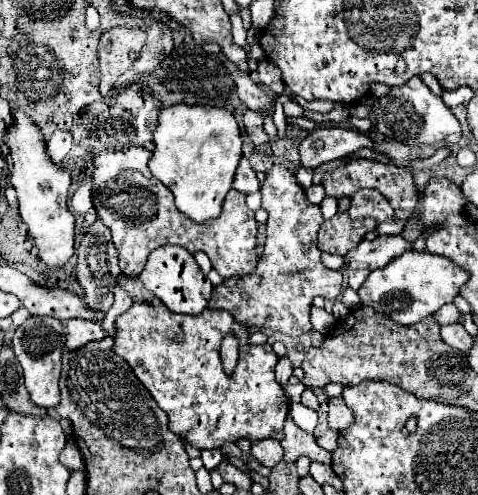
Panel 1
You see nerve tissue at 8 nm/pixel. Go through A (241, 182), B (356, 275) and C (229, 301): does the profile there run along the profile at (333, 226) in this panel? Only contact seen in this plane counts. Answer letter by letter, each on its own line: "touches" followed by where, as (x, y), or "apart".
A: apart
B: touches (354, 247)
C: touches (316, 239)

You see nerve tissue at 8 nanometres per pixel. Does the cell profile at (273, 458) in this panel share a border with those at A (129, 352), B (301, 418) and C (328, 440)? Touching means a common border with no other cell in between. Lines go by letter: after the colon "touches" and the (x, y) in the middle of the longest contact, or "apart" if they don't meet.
A: touches (266, 438)
B: apart
C: apart

